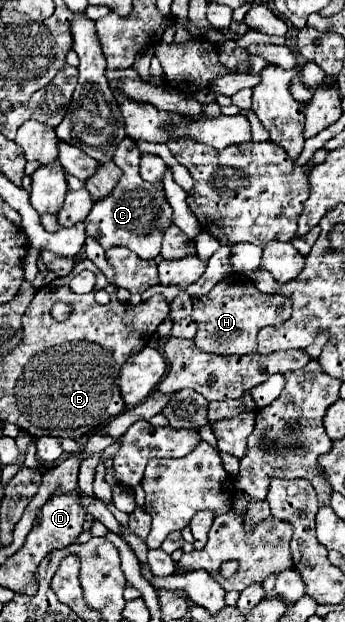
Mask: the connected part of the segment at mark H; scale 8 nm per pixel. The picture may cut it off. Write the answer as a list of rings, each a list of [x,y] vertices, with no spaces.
[[[228,275],[208,295],[192,297],[192,319],[198,325],[194,343],[200,351],[216,355],[246,355],[256,351],[256,335],[266,325],[280,325],[292,315],[292,301],[282,295],[260,293],[252,279]]]

